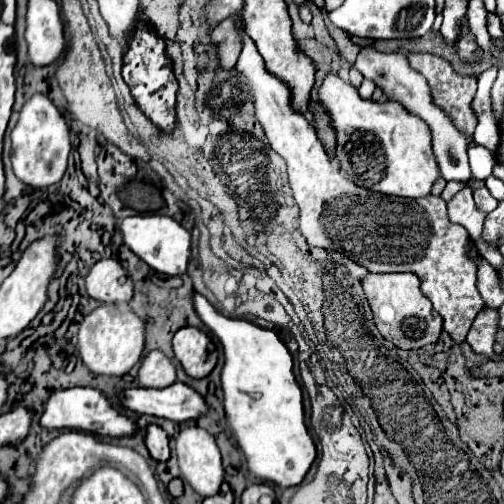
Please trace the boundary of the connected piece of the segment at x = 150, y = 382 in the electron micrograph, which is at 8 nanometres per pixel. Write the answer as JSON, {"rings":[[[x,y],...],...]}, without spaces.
{"rings":[[[150,351],[138,371],[142,387],[164,389],[176,381],[176,367],[162,351]]]}

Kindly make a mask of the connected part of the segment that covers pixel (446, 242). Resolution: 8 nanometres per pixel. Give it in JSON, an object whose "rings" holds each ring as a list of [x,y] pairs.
{"rings":[[[242,33],[242,41],[244,41],[244,49],[236,63],[236,71],[246,77],[246,83],[254,97],[256,117],[266,131],[270,147],[278,155],[282,155],[288,163],[290,187],[300,207],[300,231],[306,237],[306,241],[314,247],[338,251],[354,259],[362,267],[366,267],[370,273],[402,273],[402,271],[416,273],[422,281],[422,293],[432,301],[434,311],[440,313],[440,317],[444,319],[444,331],[452,337],[452,341],[462,345],[466,341],[466,333],[472,327],[476,315],[484,309],[484,301],[476,289],[476,263],[470,257],[468,231],[462,225],[456,225],[448,219],[446,201],[442,201],[440,197],[434,197],[434,195],[428,195],[422,199],[392,197],[392,195],[358,187],[356,183],[352,183],[350,177],[342,175],[338,165],[326,155],[308,119],[290,107],[290,89],[280,79],[276,79],[266,71],[264,59],[260,57],[254,41],[246,33]]]}

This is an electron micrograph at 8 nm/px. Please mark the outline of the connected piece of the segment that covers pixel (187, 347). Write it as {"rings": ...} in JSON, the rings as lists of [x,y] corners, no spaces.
{"rings":[[[182,327],[176,331],[172,345],[176,359],[190,377],[202,379],[210,375],[216,365],[216,347],[204,331],[196,327]]]}

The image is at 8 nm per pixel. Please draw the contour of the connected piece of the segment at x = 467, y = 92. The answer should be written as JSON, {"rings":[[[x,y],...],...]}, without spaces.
{"rings":[[[410,53],[408,55],[410,67],[416,69],[418,73],[422,73],[432,89],[432,99],[438,107],[442,107],[452,119],[454,123],[458,123],[458,127],[462,127],[462,131],[466,131],[466,135],[472,135],[474,127],[476,127],[476,119],[474,119],[474,111],[470,109],[470,103],[474,99],[476,93],[476,79],[470,77],[462,77],[454,71],[452,63],[446,61],[444,57],[438,55],[430,55],[430,53]]]}

